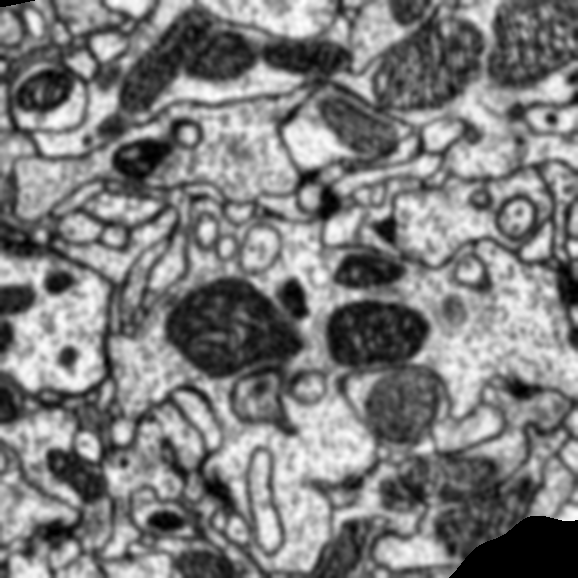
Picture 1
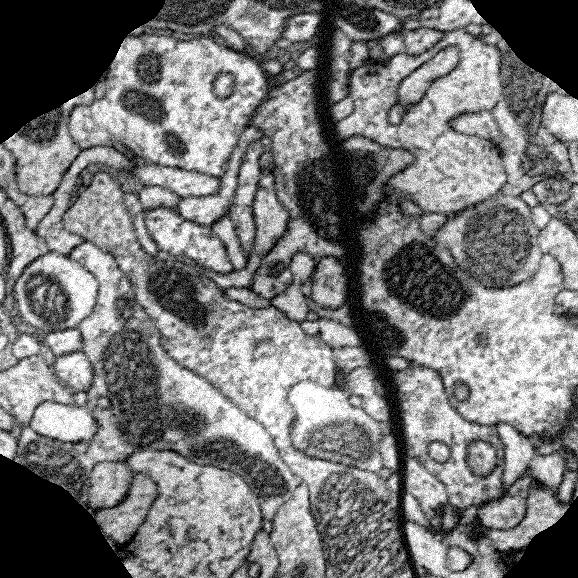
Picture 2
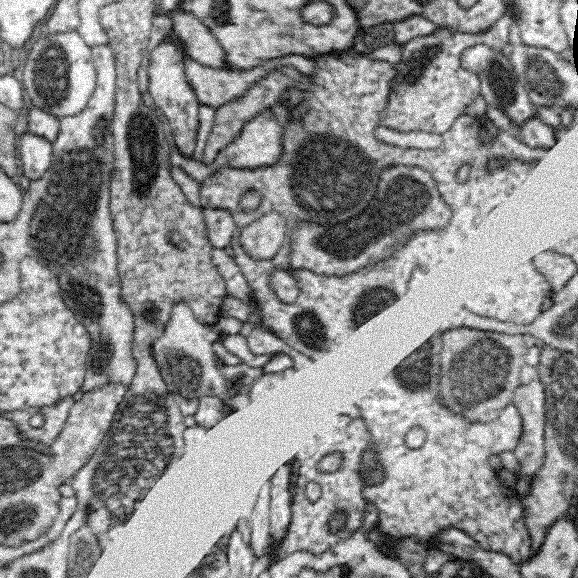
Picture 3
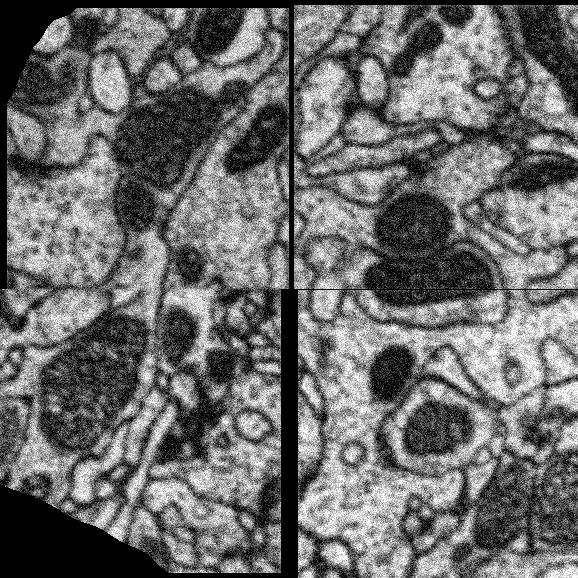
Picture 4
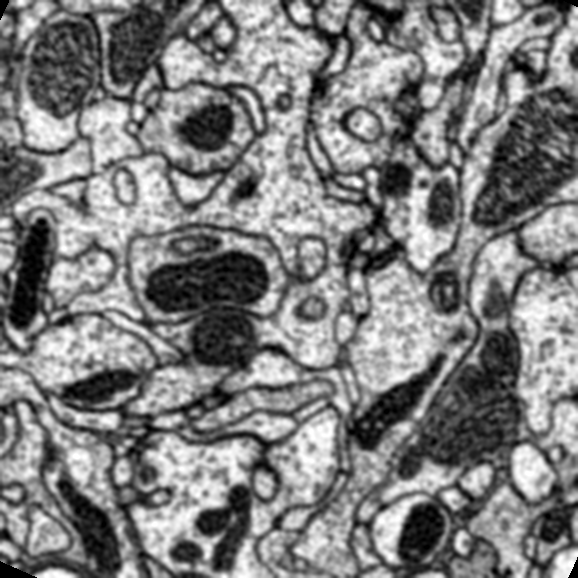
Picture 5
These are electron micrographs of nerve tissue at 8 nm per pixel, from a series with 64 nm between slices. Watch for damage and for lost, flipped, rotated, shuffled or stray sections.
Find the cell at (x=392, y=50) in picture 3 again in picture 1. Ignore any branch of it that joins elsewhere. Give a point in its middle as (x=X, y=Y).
(x=123, y=430)

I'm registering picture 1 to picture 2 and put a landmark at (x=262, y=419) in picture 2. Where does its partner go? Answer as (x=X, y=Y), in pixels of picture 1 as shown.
(x=284, y=100)

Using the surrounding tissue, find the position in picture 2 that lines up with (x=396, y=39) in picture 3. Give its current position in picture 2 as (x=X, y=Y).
(x=300, y=50)

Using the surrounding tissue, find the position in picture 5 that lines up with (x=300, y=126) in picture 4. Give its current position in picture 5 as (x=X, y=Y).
(x=335, y=434)

